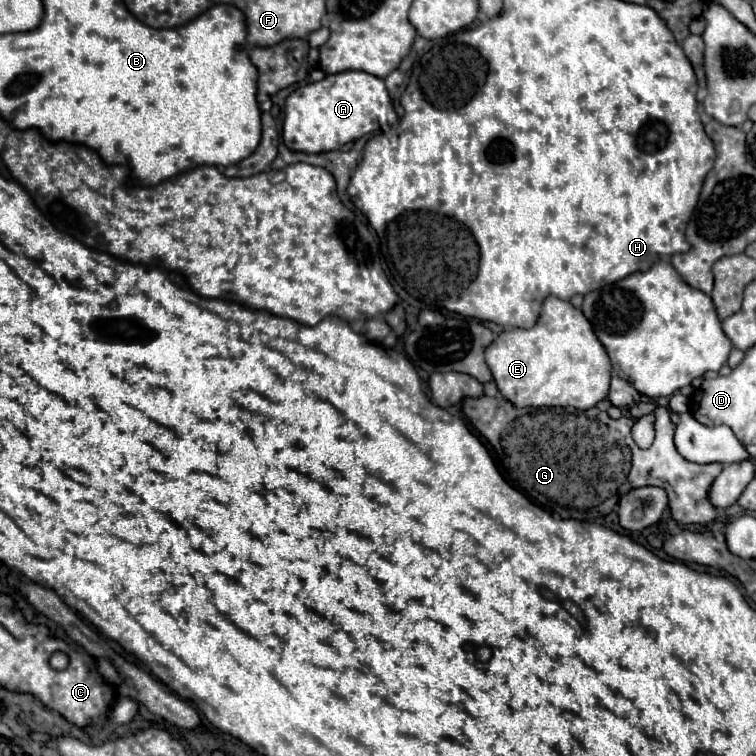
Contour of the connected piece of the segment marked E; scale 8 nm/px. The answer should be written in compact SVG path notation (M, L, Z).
M547 296L533 328L503 330L485 350L499 392L515 406L593 408L609 392L611 362L583 312L567 300Z

